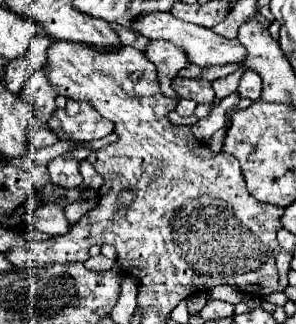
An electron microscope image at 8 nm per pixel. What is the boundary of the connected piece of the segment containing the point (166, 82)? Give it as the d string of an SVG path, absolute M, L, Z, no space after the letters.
M150 41L150 45L146 47L146 57L156 65L158 69L158 75L160 75L160 89L164 95L172 97L172 99L178 99L174 93L172 93L172 87L170 87L170 81L178 75L178 71L186 65L190 65L186 53L182 49L178 49L174 43L170 41Z

